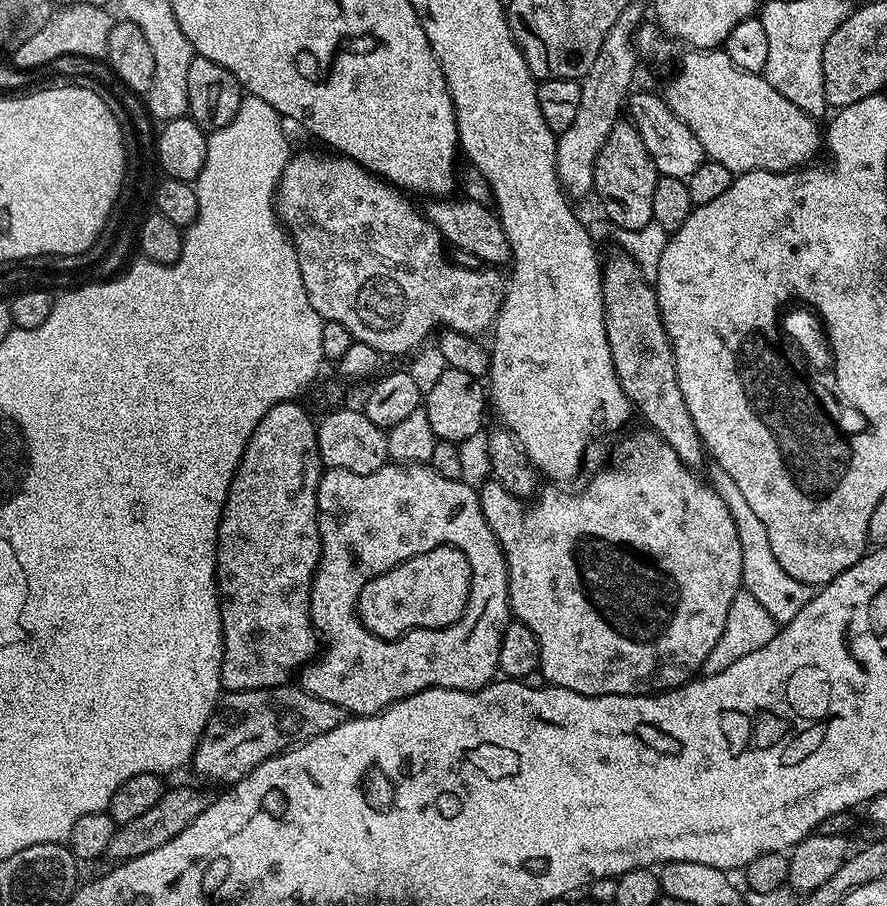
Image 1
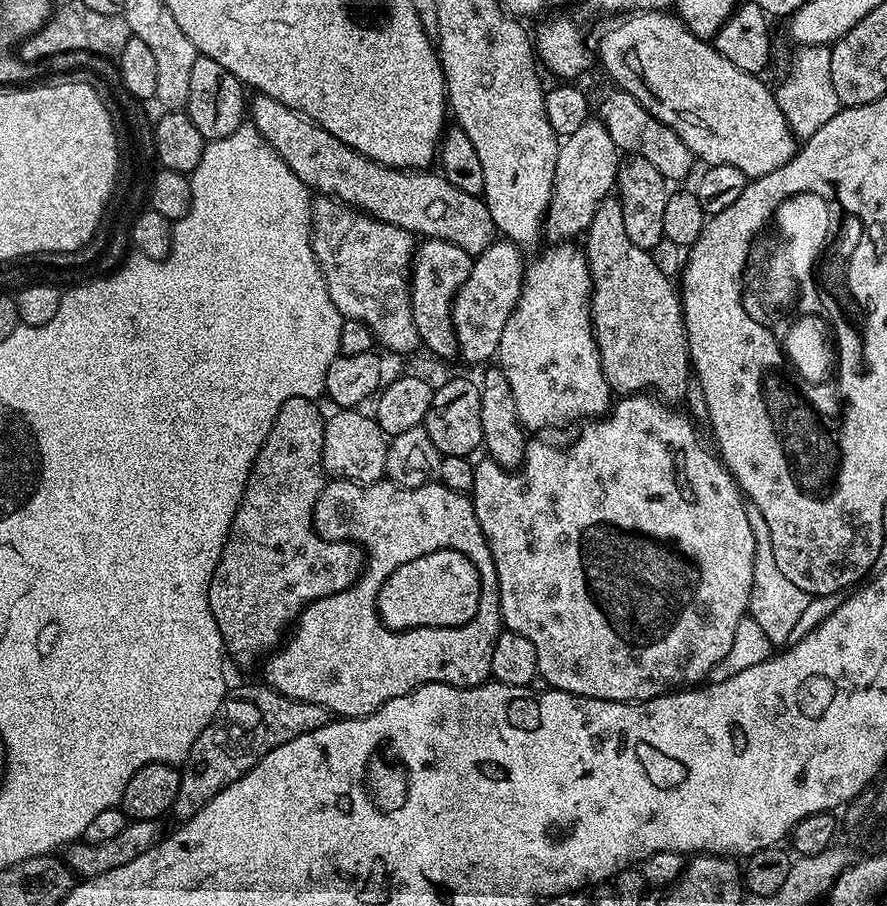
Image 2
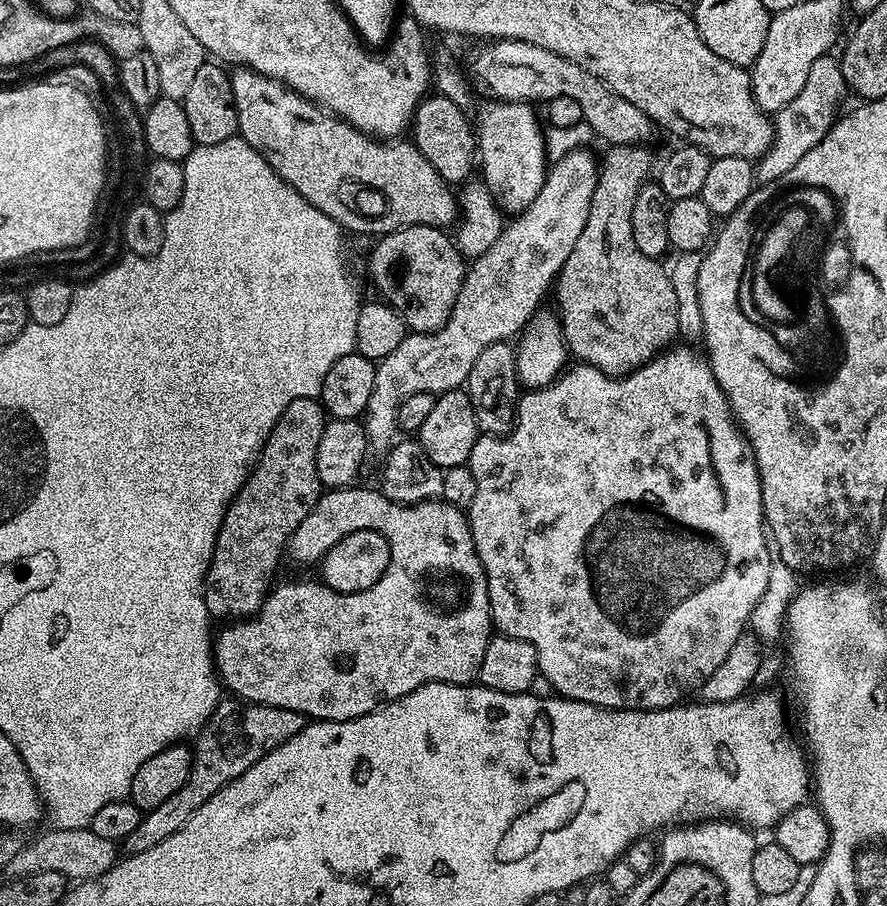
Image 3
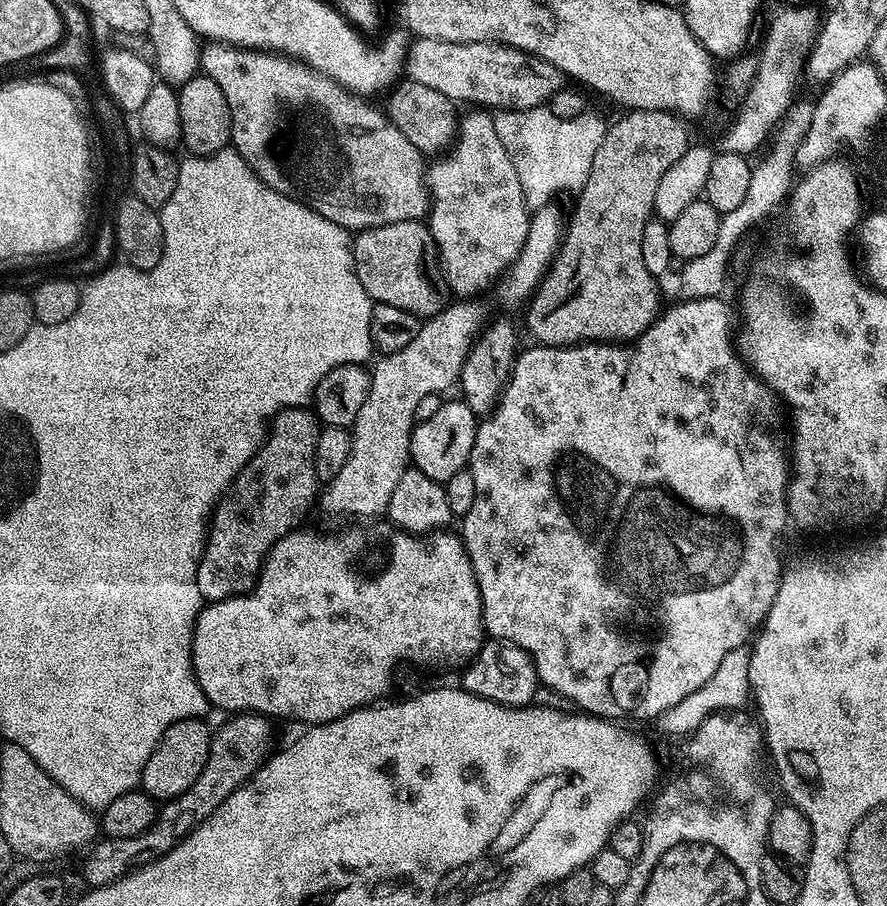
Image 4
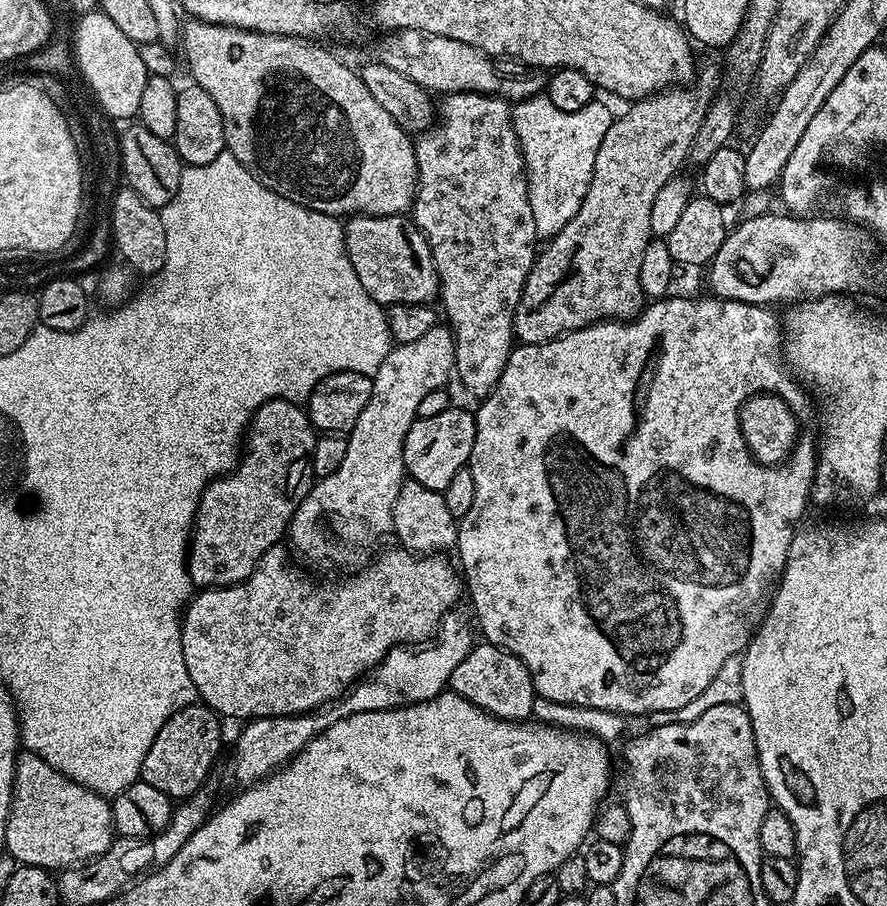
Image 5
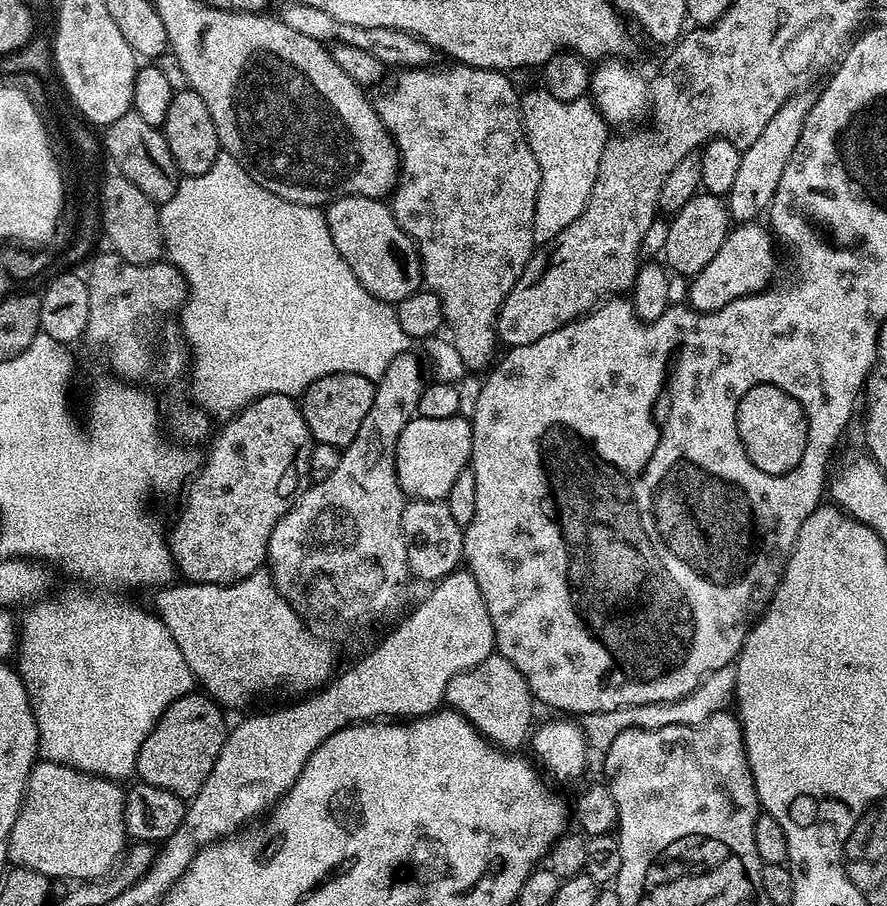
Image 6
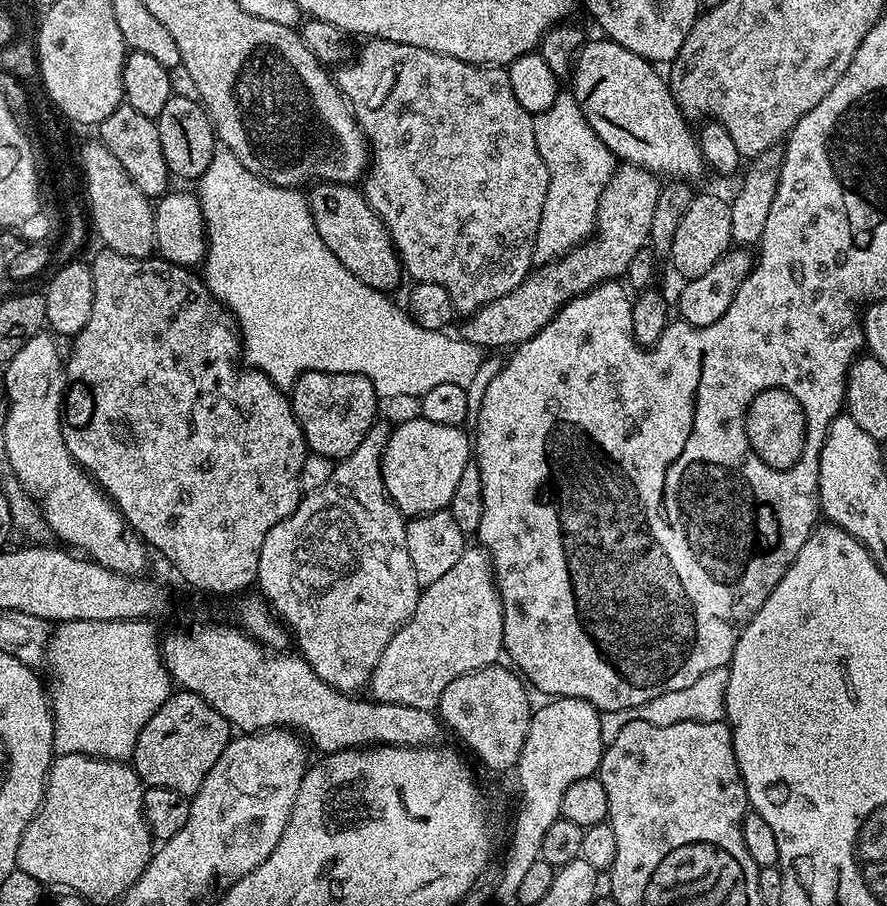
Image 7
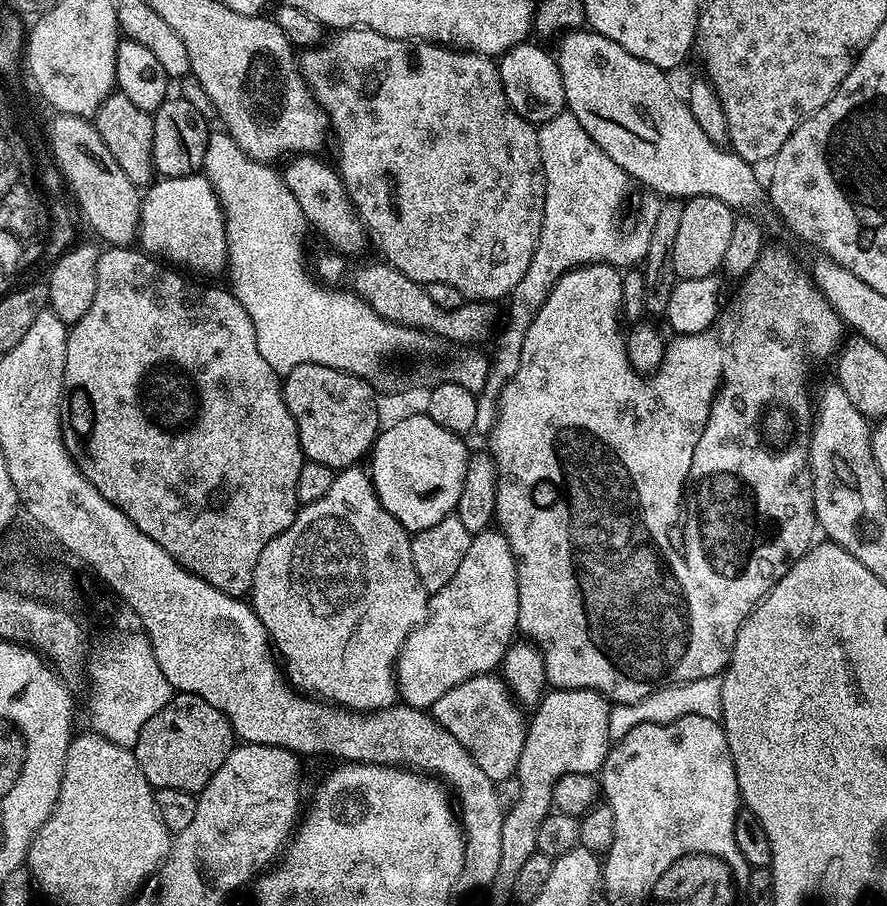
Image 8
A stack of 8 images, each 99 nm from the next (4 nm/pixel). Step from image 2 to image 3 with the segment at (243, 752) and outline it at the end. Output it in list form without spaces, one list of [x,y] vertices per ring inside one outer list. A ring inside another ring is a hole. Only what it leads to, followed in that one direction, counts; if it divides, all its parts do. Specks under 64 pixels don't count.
[[[235,698],[221,699],[220,705],[195,737],[197,740],[194,743],[190,778],[186,778],[182,790],[170,794],[170,798],[166,798],[162,806],[141,815],[138,827],[122,841],[123,851],[133,856],[142,854],[142,850],[151,850],[158,846],[158,842],[166,842],[170,834],[186,826],[190,814],[198,810],[198,806],[202,806],[215,792],[222,790],[222,786],[234,782],[243,772],[250,770],[250,766],[254,766],[258,758],[282,746],[282,742],[294,738],[294,734],[304,729],[305,723],[305,716],[294,710],[282,710],[269,704],[245,703]]]

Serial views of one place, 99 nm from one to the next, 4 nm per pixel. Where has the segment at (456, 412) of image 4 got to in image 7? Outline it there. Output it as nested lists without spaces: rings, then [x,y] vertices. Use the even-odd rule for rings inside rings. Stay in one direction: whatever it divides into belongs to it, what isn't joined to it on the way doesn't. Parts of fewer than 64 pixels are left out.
[[[415,419],[391,429],[382,462],[388,496],[408,518],[445,511],[454,498],[458,477],[470,462],[470,436],[463,427],[438,426],[438,422]]]

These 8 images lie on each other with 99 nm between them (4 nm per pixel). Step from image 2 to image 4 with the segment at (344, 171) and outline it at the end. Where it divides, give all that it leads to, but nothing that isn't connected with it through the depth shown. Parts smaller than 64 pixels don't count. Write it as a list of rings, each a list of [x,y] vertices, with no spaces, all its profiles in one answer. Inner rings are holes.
[[[212,42],[200,53],[200,66],[203,75],[214,78],[218,82],[222,95],[226,98],[226,106],[230,106],[230,122],[232,123],[231,147],[240,157],[274,190],[286,194],[292,200],[301,200],[306,206],[313,208],[322,218],[330,218],[338,226],[349,230],[363,230],[374,227],[386,227],[387,224],[406,222],[407,220],[423,221],[430,211],[430,193],[426,179],[425,157],[411,143],[402,130],[392,125],[383,111],[368,108],[369,101],[355,94],[349,94],[347,89],[334,82],[329,76],[314,71],[308,64],[271,52],[261,52],[251,48],[235,48],[232,44]]]

